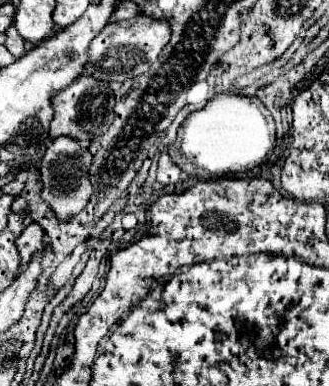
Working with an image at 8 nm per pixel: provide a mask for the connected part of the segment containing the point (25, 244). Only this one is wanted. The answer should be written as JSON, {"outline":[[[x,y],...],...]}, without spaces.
{"outline":[[[30,224],[30,226],[26,226],[24,232],[16,238],[16,248],[18,248],[18,252],[20,252],[22,266],[28,264],[32,252],[36,252],[36,248],[44,248],[42,236],[44,236],[42,226],[38,226],[38,224]]]}

